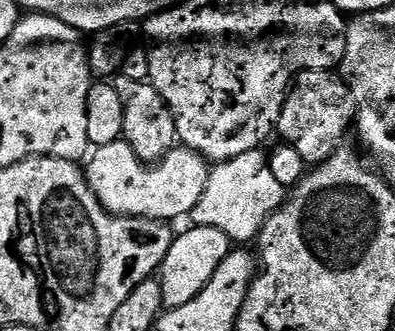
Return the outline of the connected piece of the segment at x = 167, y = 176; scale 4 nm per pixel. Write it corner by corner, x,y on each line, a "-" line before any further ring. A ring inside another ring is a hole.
120,140
98,147
94,154
85,166
87,182
98,194
100,204
120,218
152,218
166,223
171,218
186,219
205,192
209,163
192,150
176,148
159,162
145,164
128,142

